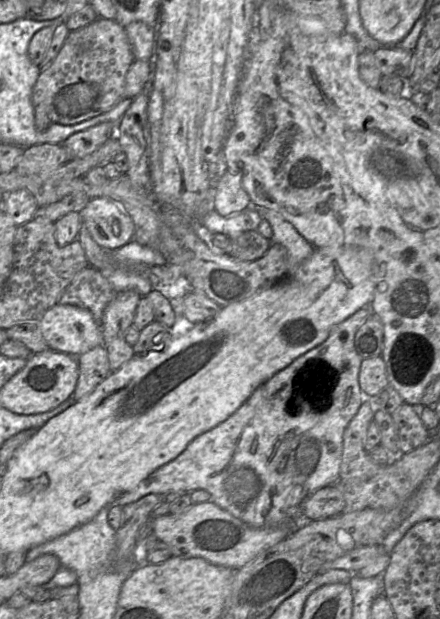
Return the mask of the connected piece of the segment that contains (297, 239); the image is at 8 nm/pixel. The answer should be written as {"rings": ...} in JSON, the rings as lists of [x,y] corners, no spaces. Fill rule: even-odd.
{"rings":[[[257,208],[262,219],[272,227],[271,243],[283,245],[288,252],[289,274],[310,257],[314,247],[282,215],[266,208]]]}

